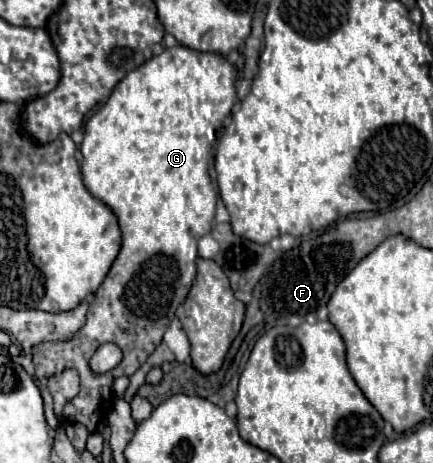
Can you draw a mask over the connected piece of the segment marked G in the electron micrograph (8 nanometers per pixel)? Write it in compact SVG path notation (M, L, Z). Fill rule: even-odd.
M177 44L171 50L153 56L117 82L109 100L85 124L85 140L81 144L83 182L87 190L107 204L119 218L123 244L107 278L89 304L85 326L67 342L41 342L33 346L37 376L55 376L65 368L75 368L81 376L79 396L63 410L63 418L69 422L79 422L89 430L95 430L109 410L113 380L119 376L131 376L153 354L173 322L177 306L189 294L195 278L197 242L203 234L211 232L216 213L217 193L211 186L207 156L217 130L237 100L235 82L237 70L221 54L197 52ZM105 342L113 342L123 350L123 362L111 372L97 376L89 372L89 356L93 356L93 352Z

